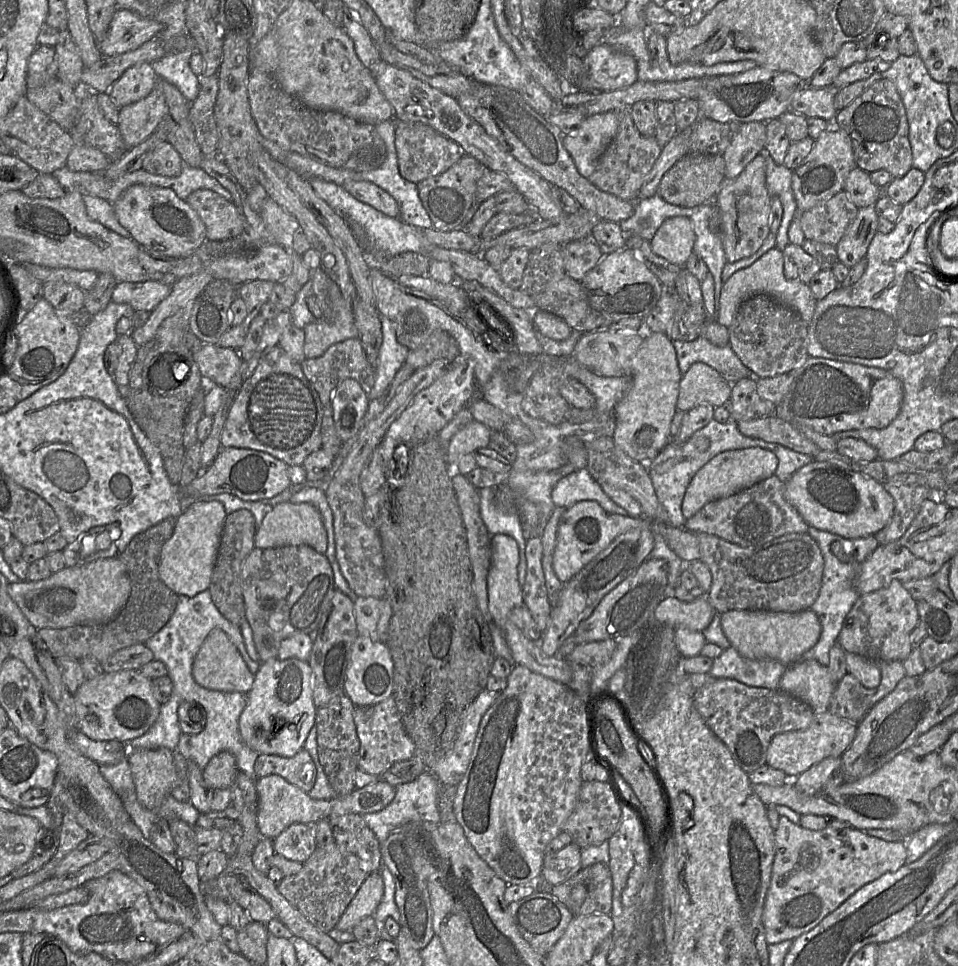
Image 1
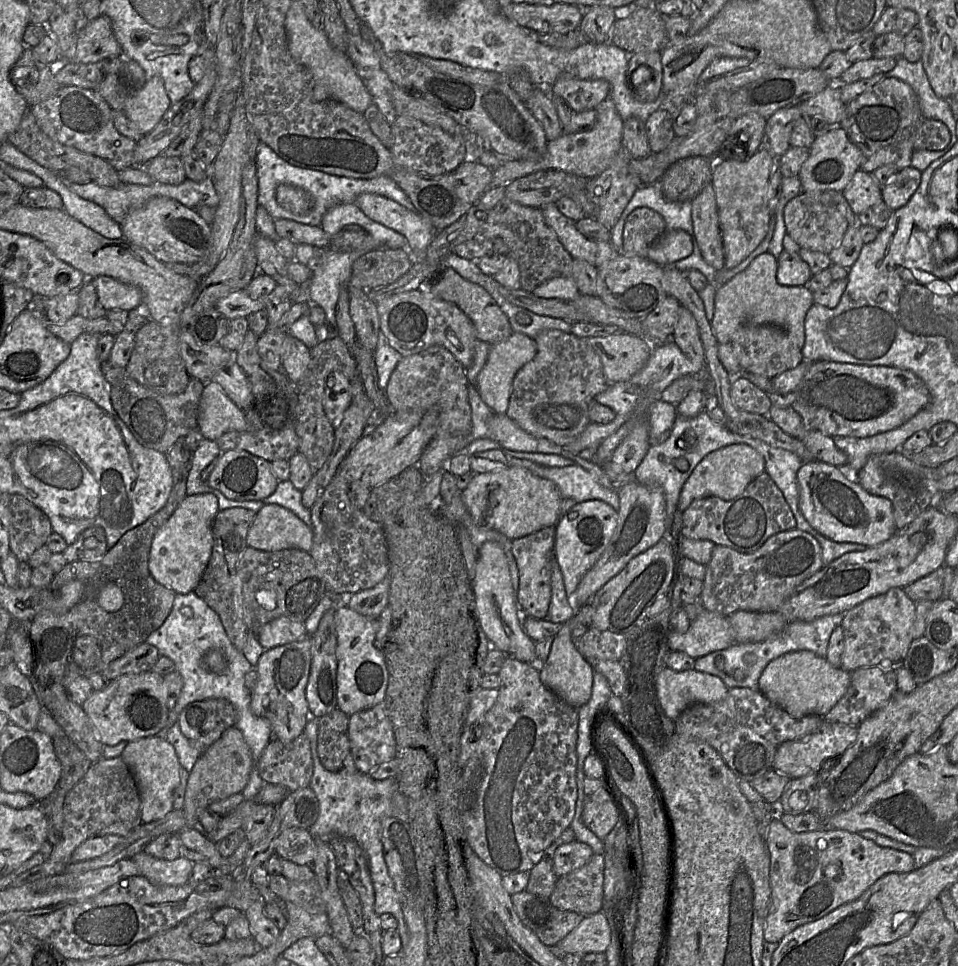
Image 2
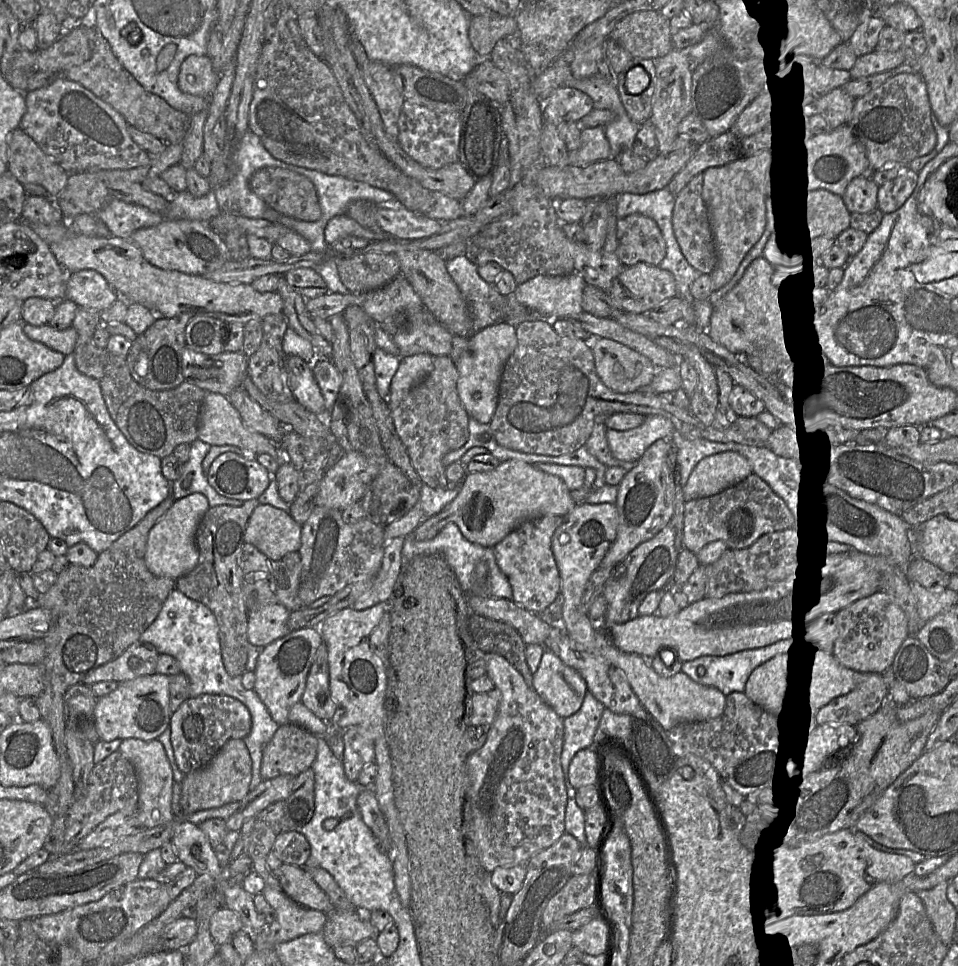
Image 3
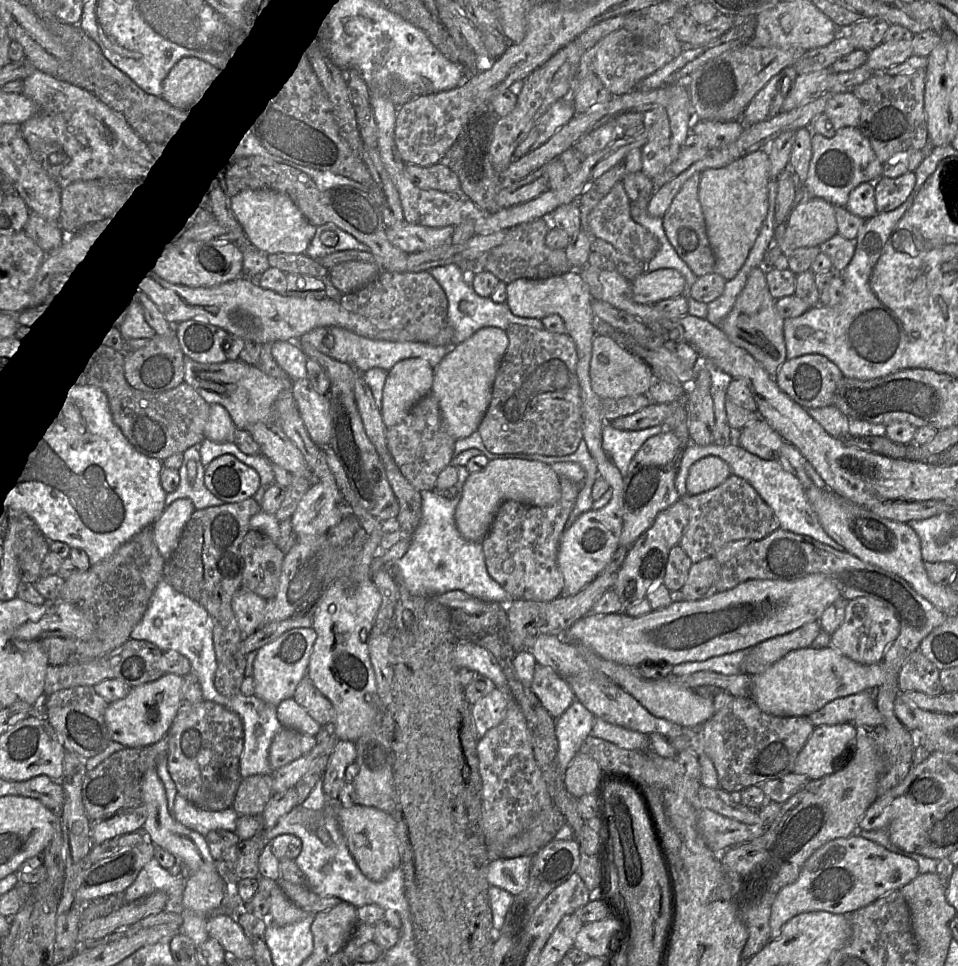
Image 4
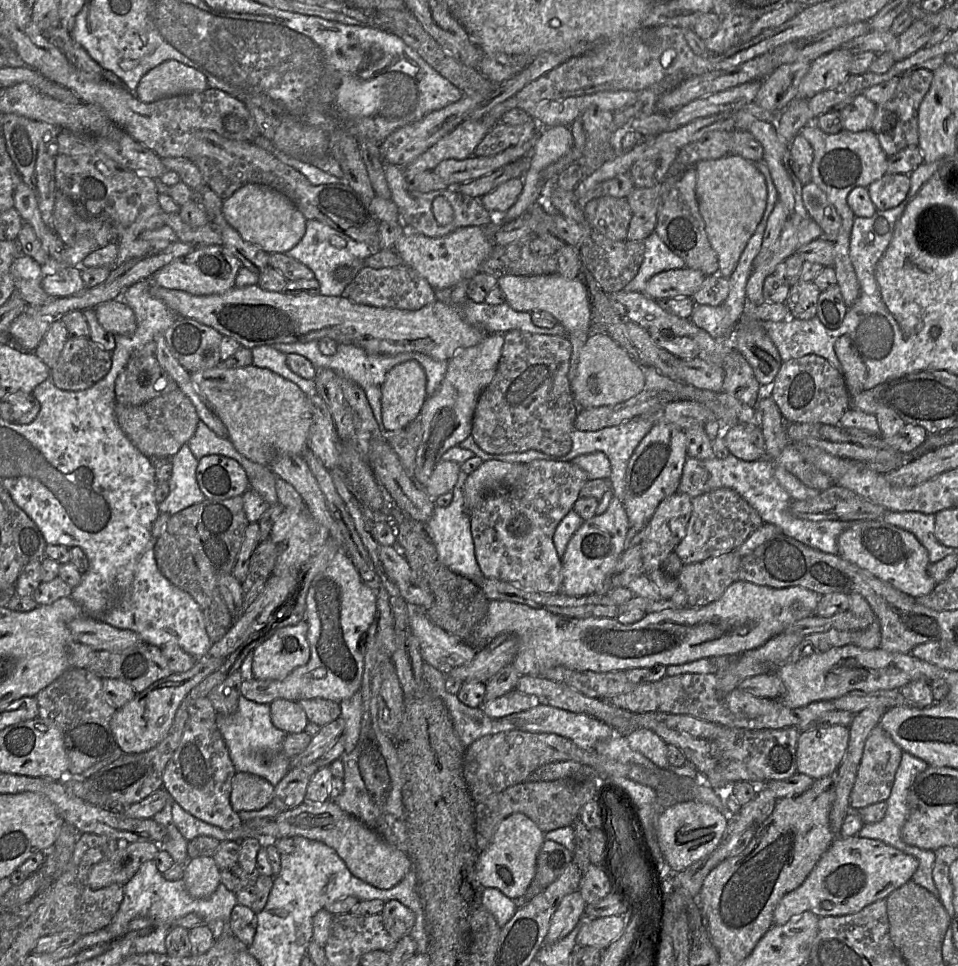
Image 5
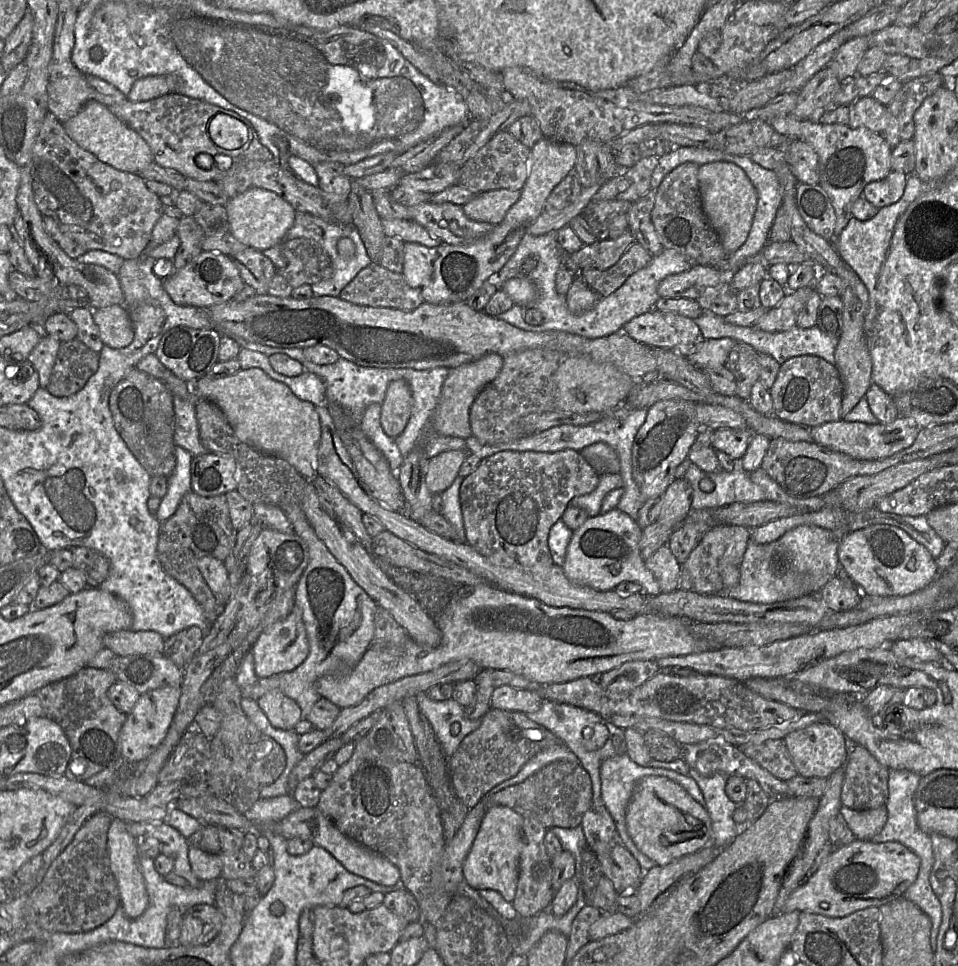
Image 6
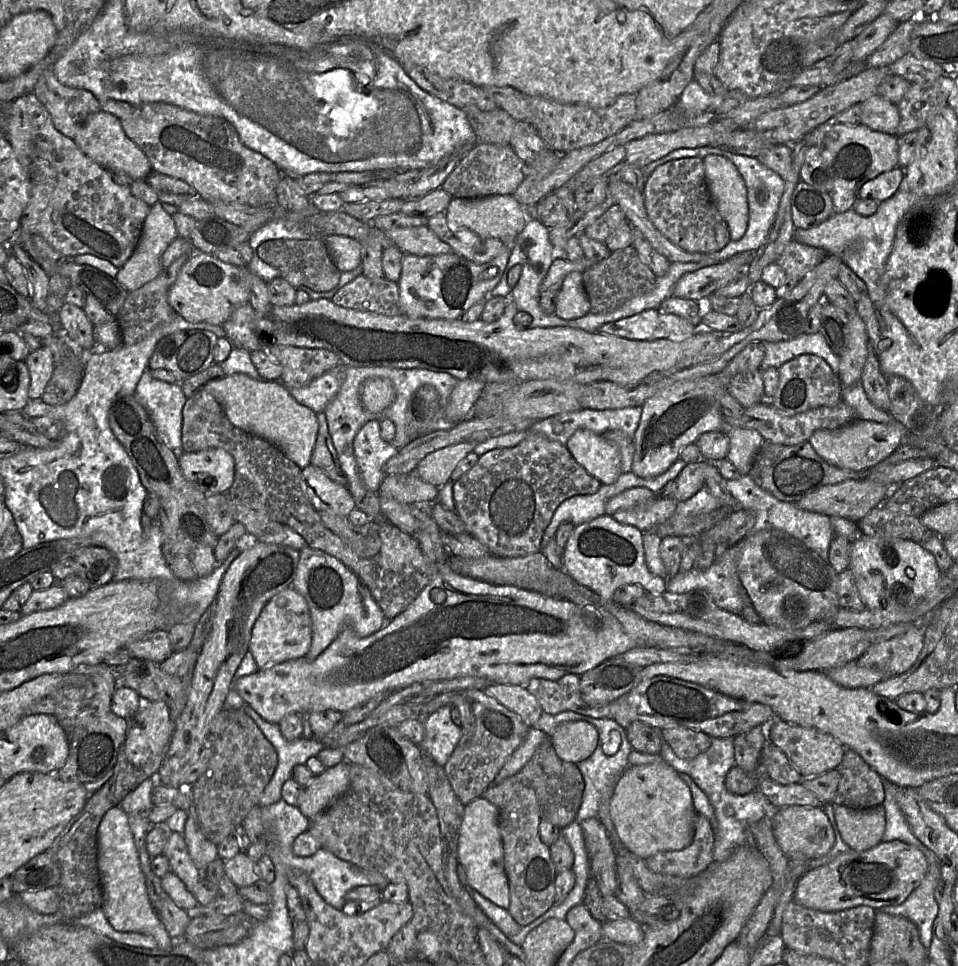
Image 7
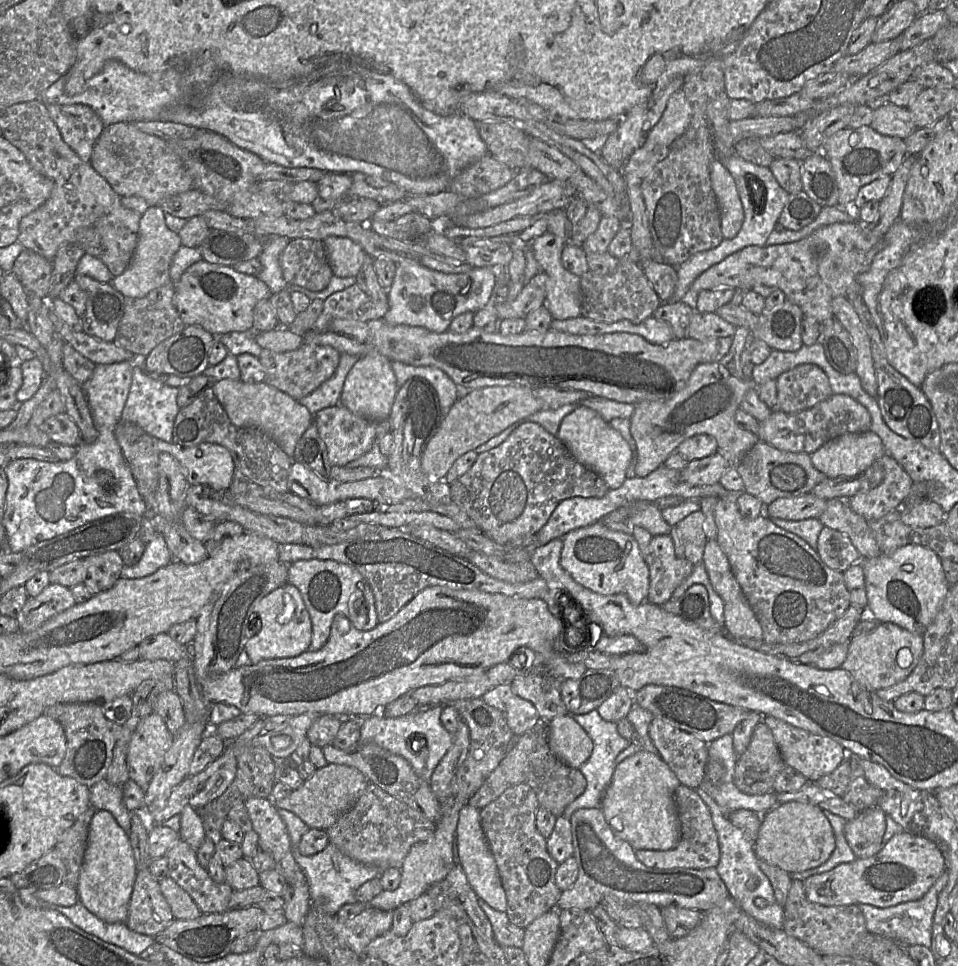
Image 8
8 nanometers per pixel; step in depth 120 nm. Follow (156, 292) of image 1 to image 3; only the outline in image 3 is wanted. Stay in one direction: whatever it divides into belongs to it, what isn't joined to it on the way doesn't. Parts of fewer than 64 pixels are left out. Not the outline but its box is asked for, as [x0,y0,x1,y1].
[65,270,119,312]

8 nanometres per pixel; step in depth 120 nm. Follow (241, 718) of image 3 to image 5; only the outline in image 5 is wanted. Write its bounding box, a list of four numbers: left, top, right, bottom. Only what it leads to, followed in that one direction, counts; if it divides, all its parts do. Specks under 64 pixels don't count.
[163,717,243,830]

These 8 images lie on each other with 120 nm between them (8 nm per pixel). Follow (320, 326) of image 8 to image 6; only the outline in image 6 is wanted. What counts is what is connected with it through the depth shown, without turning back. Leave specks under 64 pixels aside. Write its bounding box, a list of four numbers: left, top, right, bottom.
[339,263,423,311]

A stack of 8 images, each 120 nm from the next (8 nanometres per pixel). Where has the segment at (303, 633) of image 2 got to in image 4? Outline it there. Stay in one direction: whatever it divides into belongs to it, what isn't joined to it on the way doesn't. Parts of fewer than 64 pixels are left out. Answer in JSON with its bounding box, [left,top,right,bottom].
[232,588,267,636]

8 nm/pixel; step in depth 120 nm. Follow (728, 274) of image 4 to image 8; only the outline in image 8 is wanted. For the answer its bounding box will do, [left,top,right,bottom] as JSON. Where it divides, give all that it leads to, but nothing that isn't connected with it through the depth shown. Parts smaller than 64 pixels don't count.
[710,159,744,239]

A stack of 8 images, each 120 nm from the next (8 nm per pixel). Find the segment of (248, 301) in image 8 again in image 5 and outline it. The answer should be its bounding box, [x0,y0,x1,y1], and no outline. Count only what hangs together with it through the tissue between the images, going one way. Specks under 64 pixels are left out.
[153,245,241,295]

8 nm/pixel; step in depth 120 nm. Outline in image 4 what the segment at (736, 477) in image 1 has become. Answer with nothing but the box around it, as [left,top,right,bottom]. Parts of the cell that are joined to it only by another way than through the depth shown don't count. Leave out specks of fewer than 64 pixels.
[686,456,731,495]

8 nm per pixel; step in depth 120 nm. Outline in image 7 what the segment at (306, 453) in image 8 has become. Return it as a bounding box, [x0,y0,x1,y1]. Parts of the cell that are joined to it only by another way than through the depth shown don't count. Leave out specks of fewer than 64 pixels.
[310,413,347,487]

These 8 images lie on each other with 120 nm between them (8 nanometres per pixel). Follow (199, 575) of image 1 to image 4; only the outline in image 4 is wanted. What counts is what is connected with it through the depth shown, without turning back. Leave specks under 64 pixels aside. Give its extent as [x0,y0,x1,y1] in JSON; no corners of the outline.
[154,498,195,559]

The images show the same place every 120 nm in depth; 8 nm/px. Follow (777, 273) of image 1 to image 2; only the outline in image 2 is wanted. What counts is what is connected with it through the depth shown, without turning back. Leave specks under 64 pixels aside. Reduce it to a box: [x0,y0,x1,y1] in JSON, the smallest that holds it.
[710,252,814,350]

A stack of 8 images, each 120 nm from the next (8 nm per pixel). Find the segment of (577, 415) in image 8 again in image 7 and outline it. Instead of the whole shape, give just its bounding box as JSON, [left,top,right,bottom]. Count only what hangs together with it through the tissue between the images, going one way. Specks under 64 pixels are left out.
[566,429,622,484]

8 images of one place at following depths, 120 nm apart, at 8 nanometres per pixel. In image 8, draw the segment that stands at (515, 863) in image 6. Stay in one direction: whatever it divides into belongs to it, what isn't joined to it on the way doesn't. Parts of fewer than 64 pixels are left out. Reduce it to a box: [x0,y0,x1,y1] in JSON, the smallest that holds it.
[456,803,507,912]

